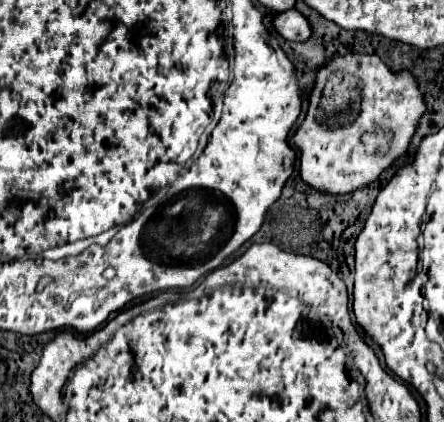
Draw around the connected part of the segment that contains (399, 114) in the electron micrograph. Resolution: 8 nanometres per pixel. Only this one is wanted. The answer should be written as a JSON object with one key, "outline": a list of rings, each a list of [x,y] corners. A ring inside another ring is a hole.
{"outline":[[[352,52],[344,56],[333,55],[332,63],[318,71],[318,83],[309,95],[309,107],[304,123],[300,125],[296,135],[288,139],[292,147],[300,149],[302,179],[310,187],[332,195],[344,195],[376,181],[382,171],[386,171],[400,155],[406,153],[408,143],[416,131],[416,123],[420,121],[420,115],[424,115],[424,111],[424,99],[412,73],[392,73],[375,53]],[[332,69],[350,71],[358,77],[360,83],[360,97],[350,97],[348,107],[342,107],[338,111],[328,111],[330,87],[326,86],[326,79],[331,75]],[[320,110],[321,120],[317,118]],[[351,122],[352,127],[338,129],[344,125],[349,126]]]}

